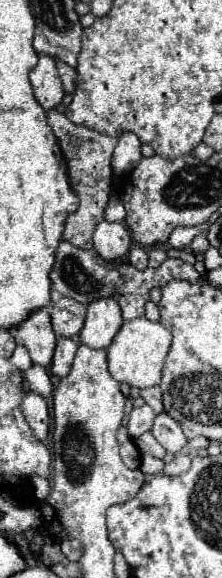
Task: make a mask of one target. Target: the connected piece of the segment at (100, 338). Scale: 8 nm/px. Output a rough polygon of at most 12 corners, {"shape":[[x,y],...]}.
{"shape":[[95,300],[79,342],[107,348],[123,316],[115,300]]}

